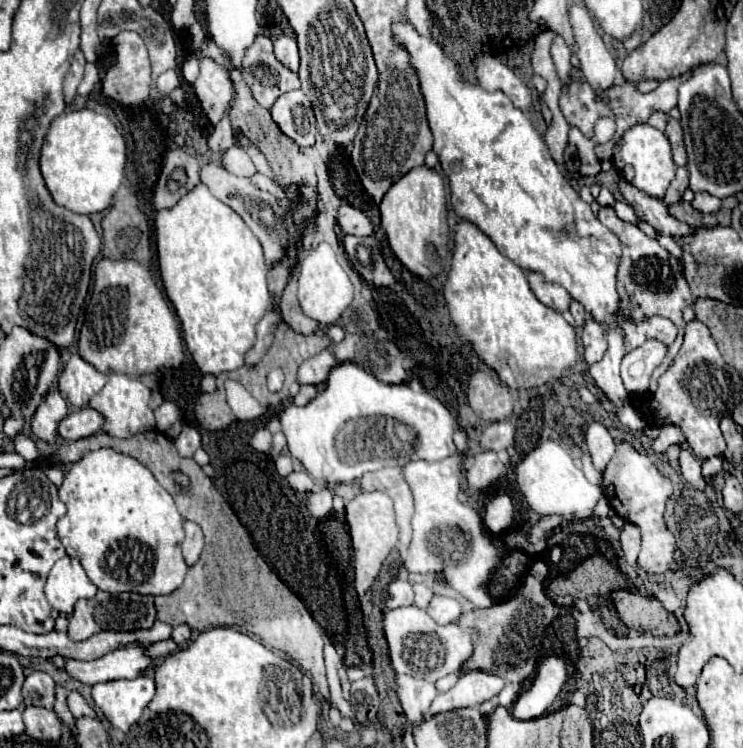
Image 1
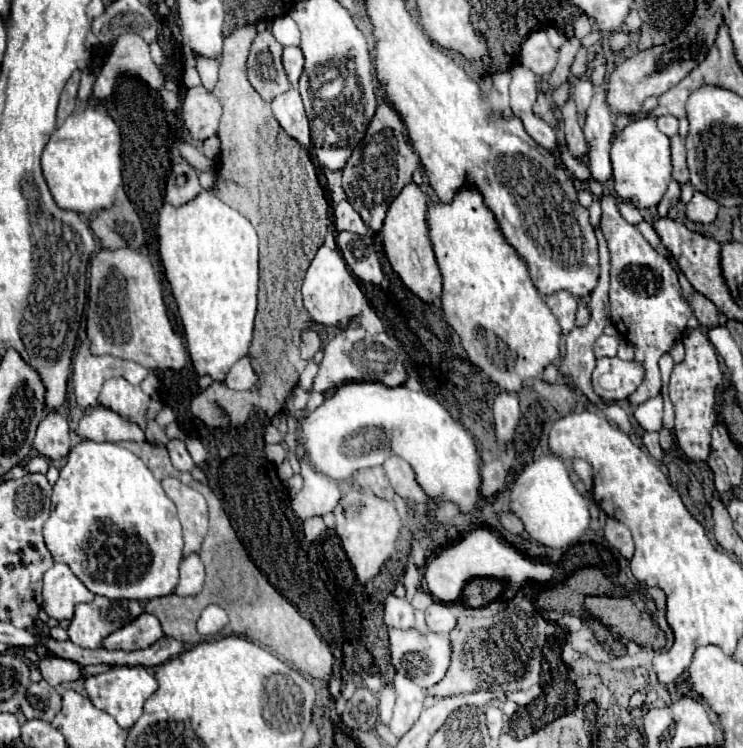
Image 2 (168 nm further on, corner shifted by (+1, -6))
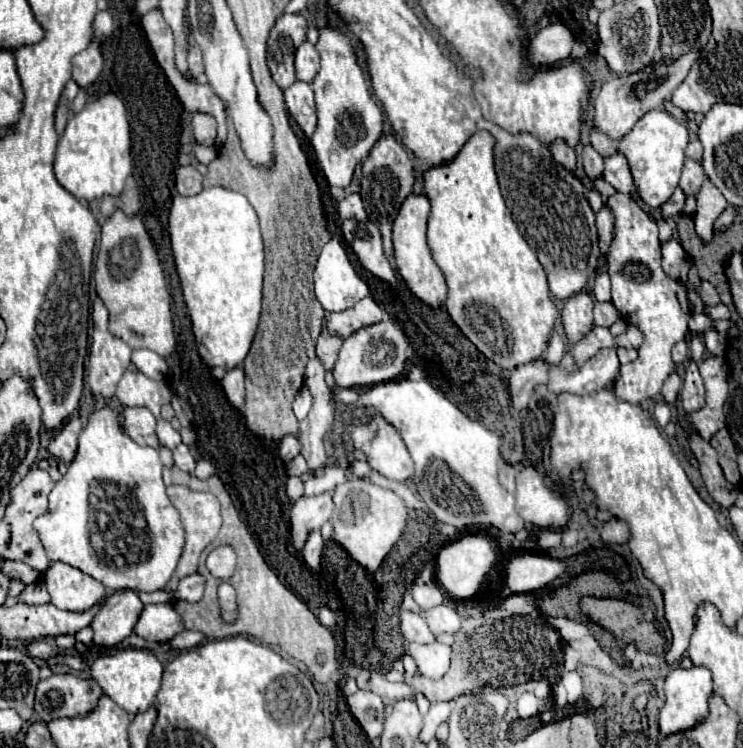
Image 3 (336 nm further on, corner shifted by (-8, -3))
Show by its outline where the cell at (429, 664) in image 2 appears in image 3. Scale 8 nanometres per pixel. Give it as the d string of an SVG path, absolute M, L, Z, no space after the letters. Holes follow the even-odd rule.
M410 643L408 645L410 655L416 659L418 671L430 679L440 679L446 671L444 665L450 665L450 647L444 643L432 643L432 645L418 645Z

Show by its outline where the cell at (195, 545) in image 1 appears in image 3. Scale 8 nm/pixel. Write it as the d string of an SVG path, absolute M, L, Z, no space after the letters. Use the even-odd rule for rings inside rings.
M198 573L194 575L188 575L180 581L178 589L176 589L176 599L178 601L188 601L188 603L194 603L194 601L200 601L202 599L202 593L204 593L204 583L206 579Z

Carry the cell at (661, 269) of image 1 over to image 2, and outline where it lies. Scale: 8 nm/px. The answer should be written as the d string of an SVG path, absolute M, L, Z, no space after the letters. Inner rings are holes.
M603 196L601 228L607 238L611 254L611 290L609 310L615 328L635 346L635 358L645 364L645 380L629 402L633 406L657 396L661 392L659 358L671 350L677 338L687 328L687 320L693 314L689 302L683 298L679 280L669 260L659 254L629 222L625 222L615 206L615 196Z

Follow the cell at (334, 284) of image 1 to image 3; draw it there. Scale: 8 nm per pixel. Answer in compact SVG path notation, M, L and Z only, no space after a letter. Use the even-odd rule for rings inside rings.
M334 237L320 255L314 269L316 297L326 311L342 311L370 294L368 285L354 271L344 247Z

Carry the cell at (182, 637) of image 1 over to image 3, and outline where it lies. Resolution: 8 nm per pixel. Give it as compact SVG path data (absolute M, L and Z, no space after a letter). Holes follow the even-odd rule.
M182 631L178 633L178 637L174 637L170 643L176 651L182 651L182 649L192 649L196 645L200 645L206 637L200 633L200 631Z

